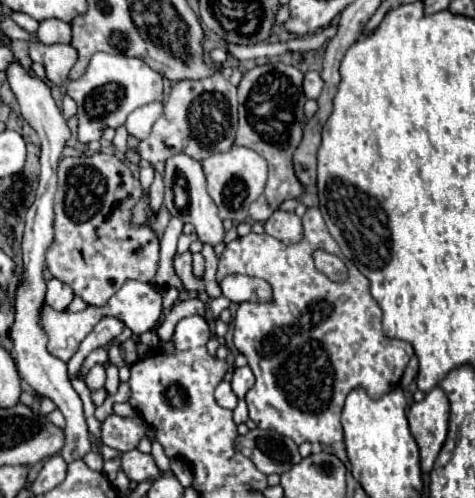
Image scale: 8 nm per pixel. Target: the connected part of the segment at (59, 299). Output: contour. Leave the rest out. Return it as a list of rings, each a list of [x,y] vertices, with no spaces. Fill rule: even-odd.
[[[51,279],[47,281],[47,295],[45,295],[45,303],[49,307],[53,307],[55,311],[65,311],[67,305],[73,301],[73,291],[71,287],[67,287],[65,283],[61,283],[59,279]]]

